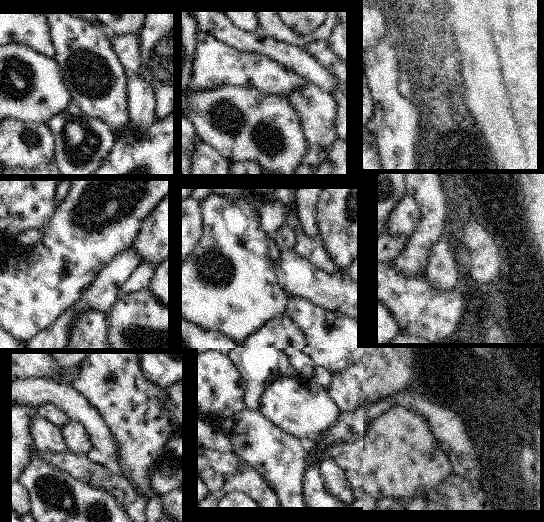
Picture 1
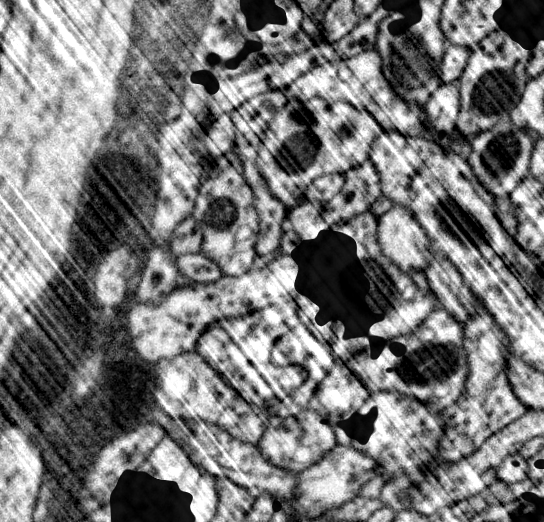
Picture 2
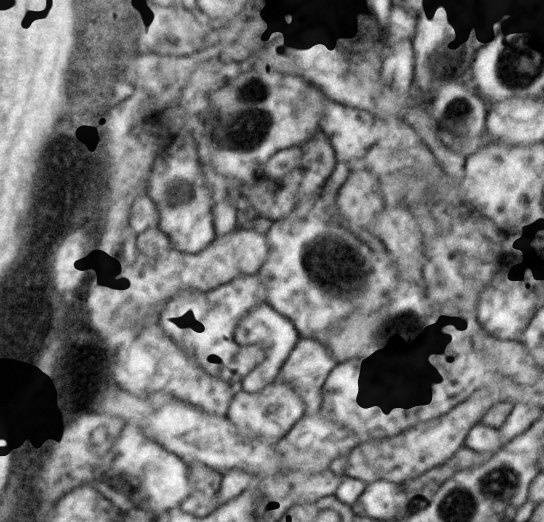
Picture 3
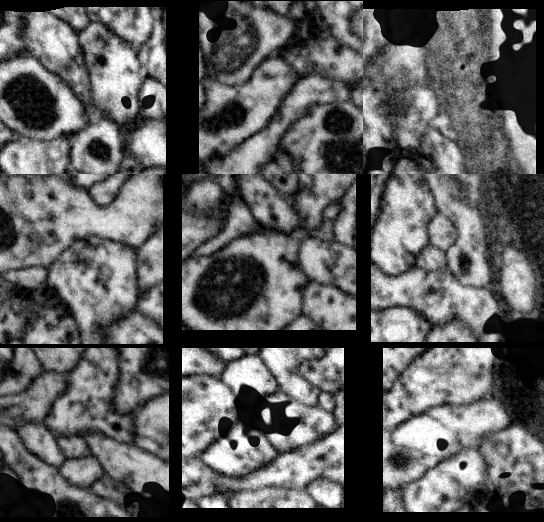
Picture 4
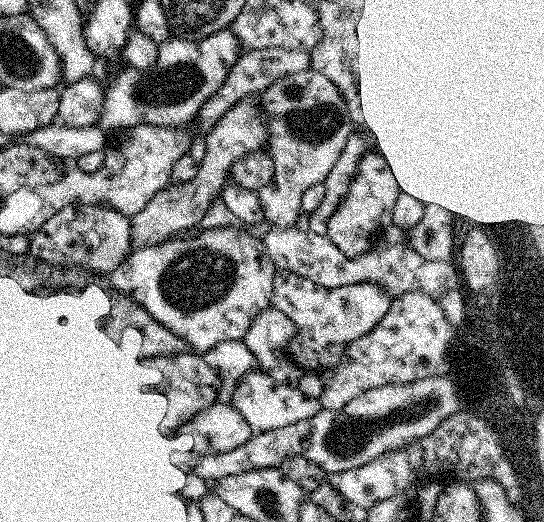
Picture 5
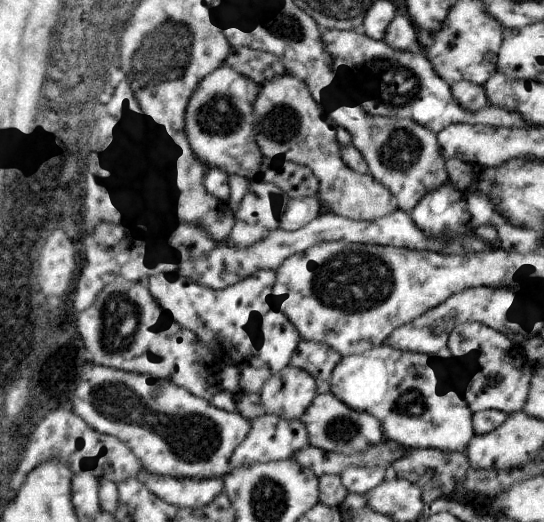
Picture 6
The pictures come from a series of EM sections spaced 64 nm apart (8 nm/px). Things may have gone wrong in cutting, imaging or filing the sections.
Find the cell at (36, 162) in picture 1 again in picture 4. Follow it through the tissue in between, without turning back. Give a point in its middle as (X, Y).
(25, 162)

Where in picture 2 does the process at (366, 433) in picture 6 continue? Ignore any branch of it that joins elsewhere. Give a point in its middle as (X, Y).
(337, 478)

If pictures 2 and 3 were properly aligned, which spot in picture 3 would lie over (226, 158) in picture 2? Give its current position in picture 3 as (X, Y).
(181, 137)

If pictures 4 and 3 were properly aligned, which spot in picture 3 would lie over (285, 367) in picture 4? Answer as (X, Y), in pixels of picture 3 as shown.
(274, 352)

